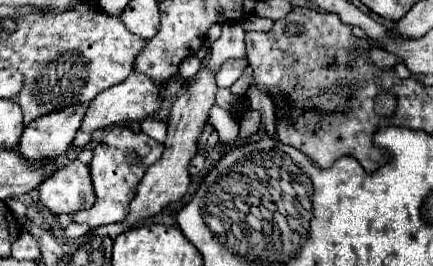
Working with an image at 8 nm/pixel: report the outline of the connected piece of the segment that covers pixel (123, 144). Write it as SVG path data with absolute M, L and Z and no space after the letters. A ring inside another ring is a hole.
M119 125L119 127L111 129L103 137L103 141L93 149L93 161L89 165L97 201L95 201L95 205L91 209L73 213L69 217L73 221L85 223L89 227L101 227L101 225L109 225L109 223L121 223L127 217L127 213L129 213L129 203L131 203L131 199L137 193L139 181L143 179L147 167L153 165L155 161L159 161L161 153L163 153L163 143L151 139L143 131L133 131L127 125ZM127 153L135 153L141 161L139 163L127 161Z

